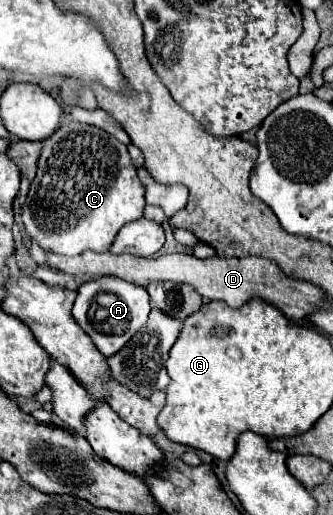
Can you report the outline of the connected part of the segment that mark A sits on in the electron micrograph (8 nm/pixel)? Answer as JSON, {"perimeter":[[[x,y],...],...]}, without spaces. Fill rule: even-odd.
{"perimeter":[[[103,277],[83,283],[77,289],[77,299],[73,305],[75,321],[93,339],[105,357],[115,355],[123,345],[131,341],[131,337],[147,323],[149,311],[149,293],[143,287],[131,285],[129,281],[117,277]]]}

